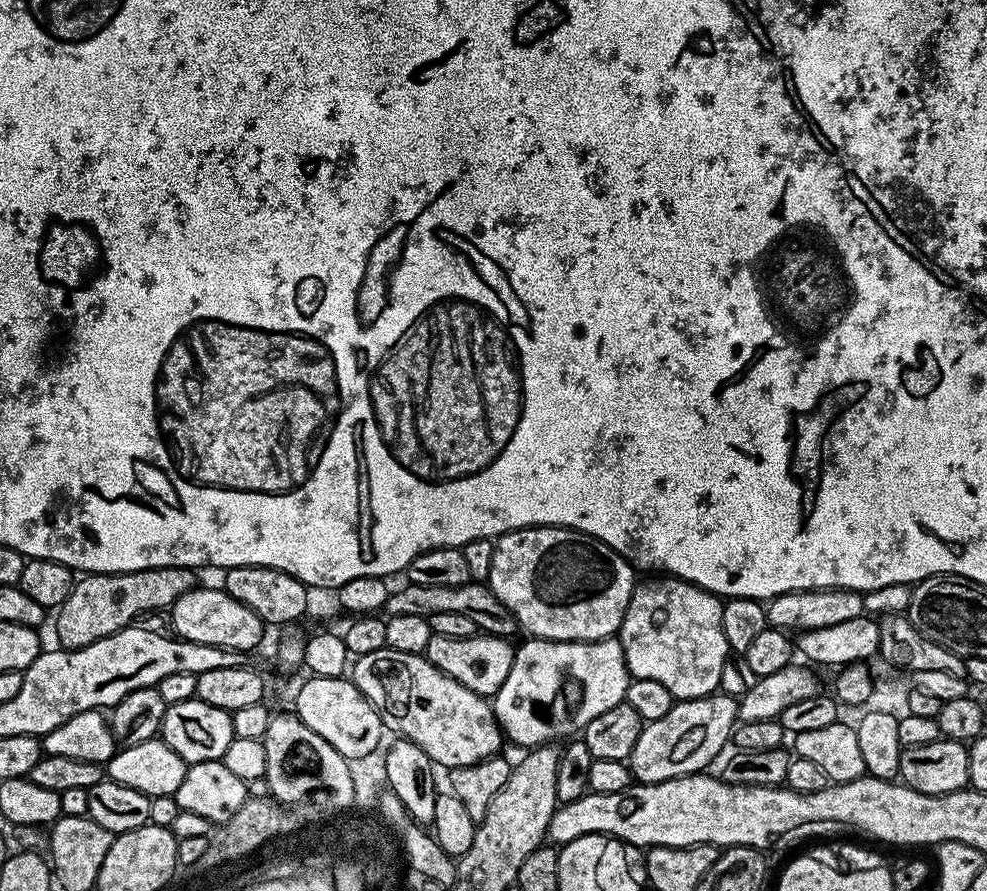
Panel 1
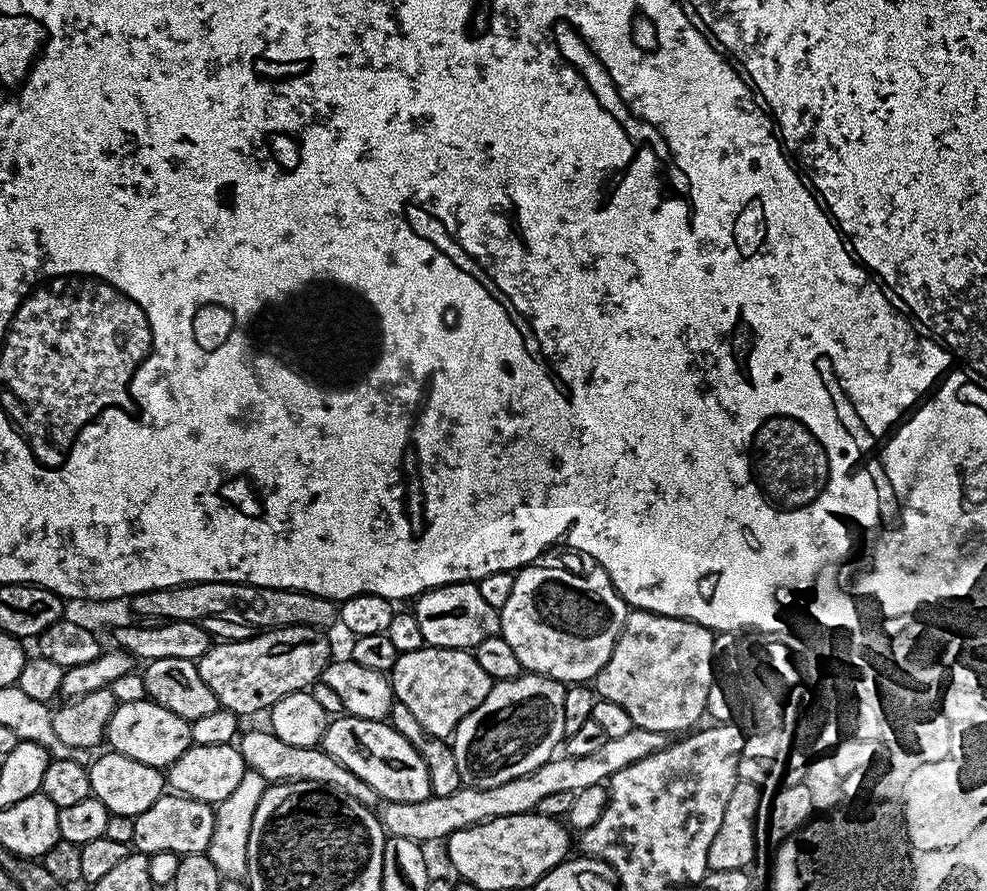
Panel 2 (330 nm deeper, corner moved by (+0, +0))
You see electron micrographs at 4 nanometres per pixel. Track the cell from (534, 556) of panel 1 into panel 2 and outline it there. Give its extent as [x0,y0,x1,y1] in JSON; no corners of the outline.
[498,563,630,686]

